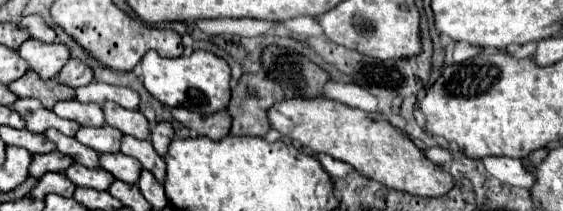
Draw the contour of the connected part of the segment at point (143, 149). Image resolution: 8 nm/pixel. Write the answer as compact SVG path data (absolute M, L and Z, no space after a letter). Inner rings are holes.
M124 136L120 152L136 158L144 170L152 172L158 182L164 182L164 174L166 174L164 160L156 154L156 150L152 148L152 144L148 140L136 140L132 136Z

